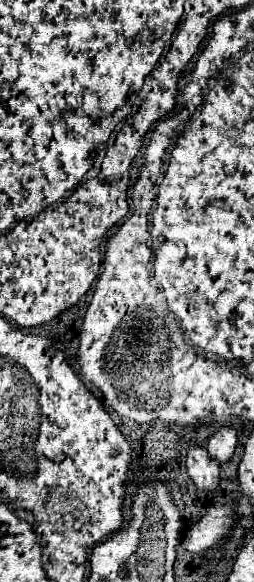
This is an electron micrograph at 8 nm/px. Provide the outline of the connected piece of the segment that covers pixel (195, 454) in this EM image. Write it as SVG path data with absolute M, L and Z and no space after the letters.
M191 444L187 450L187 474L197 488L203 488L209 494L215 494L219 484L219 462L211 460L209 452L201 444Z

